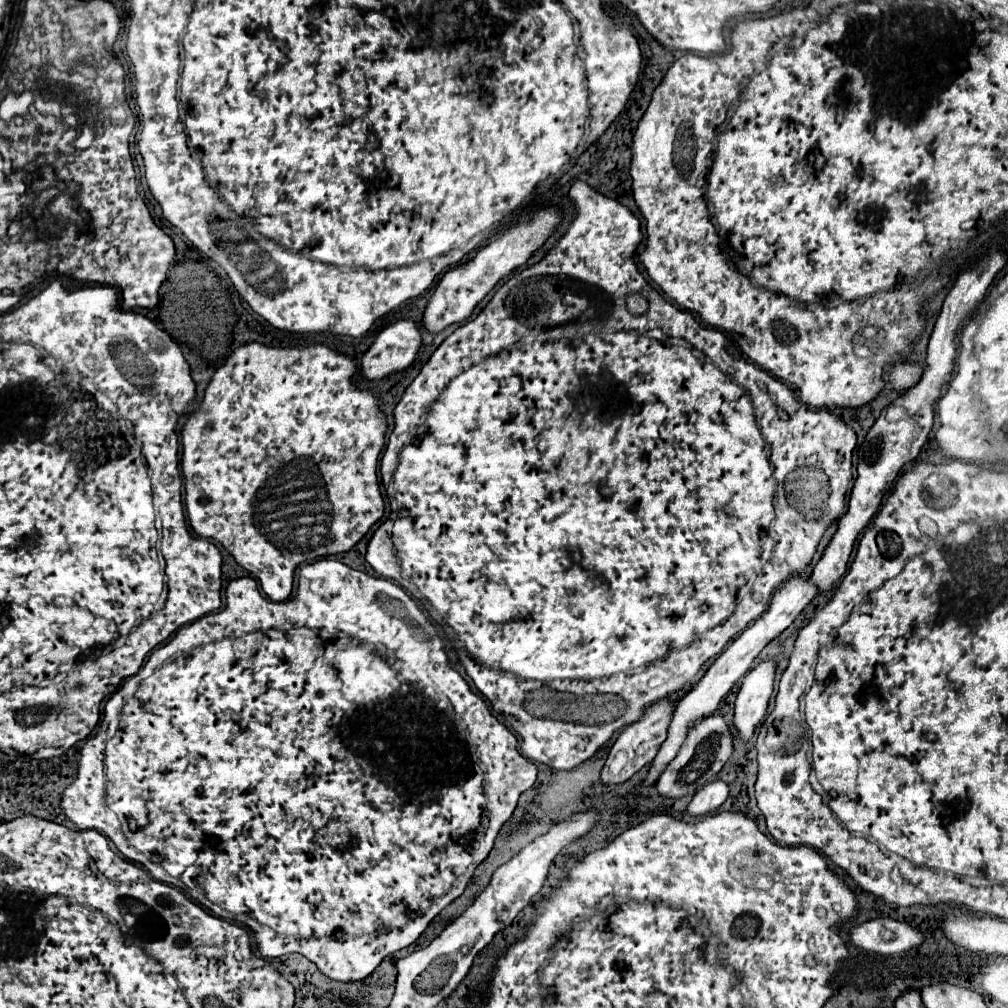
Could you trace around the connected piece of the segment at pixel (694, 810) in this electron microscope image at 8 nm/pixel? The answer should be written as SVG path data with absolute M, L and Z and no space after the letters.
M715 780L711 784L707 784L705 788L701 788L693 800L689 802L687 810L689 814L693 816L703 816L707 812L713 812L713 810L719 810L721 804L727 800L729 792L727 792L727 784L723 780Z

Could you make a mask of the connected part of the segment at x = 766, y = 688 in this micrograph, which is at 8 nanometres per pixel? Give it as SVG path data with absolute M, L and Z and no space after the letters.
M761 660L753 670L749 670L743 678L735 700L735 728L743 740L749 740L755 732L755 726L763 720L769 698L773 694L775 680L775 660Z

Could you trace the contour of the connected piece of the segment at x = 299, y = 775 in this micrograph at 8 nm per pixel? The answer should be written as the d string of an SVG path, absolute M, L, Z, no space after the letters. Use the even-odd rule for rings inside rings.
M325 558L325 560L317 560L315 564L307 564L301 568L301 574L299 574L299 580L297 580L297 592L285 600L285 602L271 602L267 600L253 578L237 578L237 580L231 580L227 590L225 590L225 596L227 596L227 606L215 614L207 614L187 626L183 626L163 648L155 648L151 658L147 660L147 664L131 678L127 678L121 686L121 692L127 696L123 698L123 708L115 708L115 700L109 700L105 704L107 708L107 714L103 714L103 720L101 720L101 726L97 728L95 736L91 736L83 750L81 750L81 760L79 760L79 766L77 766L77 776L75 780L63 790L61 794L61 802L59 802L59 808L63 810L63 814L73 822L73 826L77 830L99 830L101 834L105 834L115 846L117 850L121 852L121 856L129 862L135 862L135 864L141 864L143 868L147 868L147 872L157 878L159 882L169 881L173 882L175 888L179 888L189 900L193 900L195 904L199 904L201 908L209 910L211 914L219 916L219 918L225 918L229 922L241 922L245 924L245 928L249 928L251 932L255 932L255 938L257 938L257 946L259 946L259 952L263 958L279 958L283 954L293 954L293 952L299 952L303 954L305 958L309 958L311 962L317 964L317 968L329 976L331 980L339 980L339 982L353 982L353 980L363 980L367 978L379 964L385 956L397 952L397 950L403 950L407 948L409 944L413 944L423 932L425 928L429 926L429 922L445 908L449 906L457 896L463 894L467 882L471 880L471 874L473 870L487 858L489 850L493 848L493 840L497 838L499 834L499 828L511 818L515 806L517 806L517 800L519 796L529 790L533 784L535 784L535 778L537 778L537 768L531 760L523 758L519 752L517 752L517 738L515 734L511 734L511 730L501 722L497 720L487 704L483 702L483 698L479 698L477 694L471 692L469 684L459 676L457 670L451 668L449 664L449 656L445 652L445 644L443 640L439 638L437 634L437 628L429 622L427 614L417 606L417 602L401 588L397 586L395 582L389 582L389 580L383 580L383 578L375 578L375 576L369 576L365 572L359 572L359 570L353 570L345 564L341 564L339 560L333 560L333 558ZM103 766L105 766L105 804L103 804ZM247 916L251 916L251 924L247 924Z

